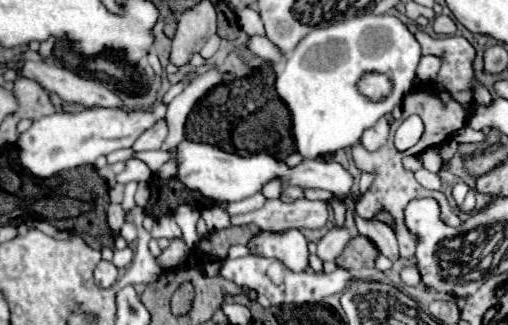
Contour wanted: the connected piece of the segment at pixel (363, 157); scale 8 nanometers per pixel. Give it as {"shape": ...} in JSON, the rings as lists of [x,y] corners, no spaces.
{"shape":[[[390,130],[390,138],[386,142],[386,146],[382,150],[376,150],[376,152],[368,152],[362,144],[356,144],[352,146],[352,156],[354,156],[354,162],[360,170],[364,172],[376,172],[376,180],[372,182],[372,186],[366,190],[366,194],[356,202],[356,212],[362,216],[362,218],[374,218],[374,214],[378,210],[388,210],[394,220],[396,220],[396,238],[398,238],[398,244],[400,244],[400,256],[402,258],[410,258],[414,256],[416,251],[416,234],[412,234],[406,224],[404,224],[404,208],[410,200],[414,198],[434,198],[438,204],[440,204],[440,220],[444,220],[444,224],[460,224],[460,218],[456,212],[452,212],[446,196],[438,190],[426,190],[422,188],[416,180],[414,180],[414,174],[410,170],[404,170],[402,168],[402,154],[404,152],[398,152],[396,146],[394,146],[394,130]]]}

